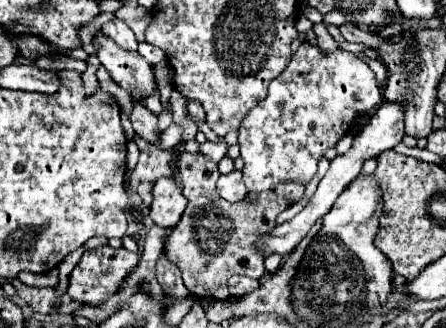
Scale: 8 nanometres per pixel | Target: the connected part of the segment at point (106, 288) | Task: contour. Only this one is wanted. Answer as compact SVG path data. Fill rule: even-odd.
M98 246L94 250L86 250L70 274L68 296L76 302L82 302L82 304L100 304L120 288L122 280L132 272L132 268L136 264L138 264L138 254L128 252L126 248Z

